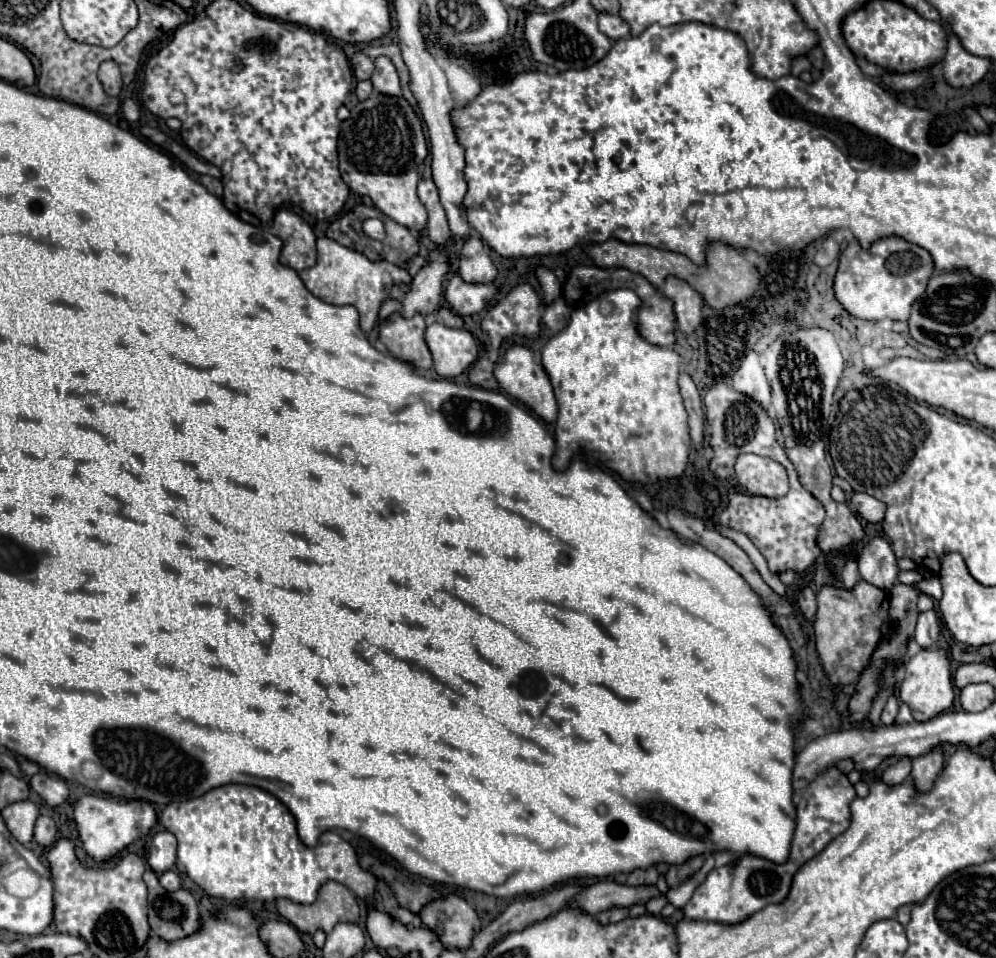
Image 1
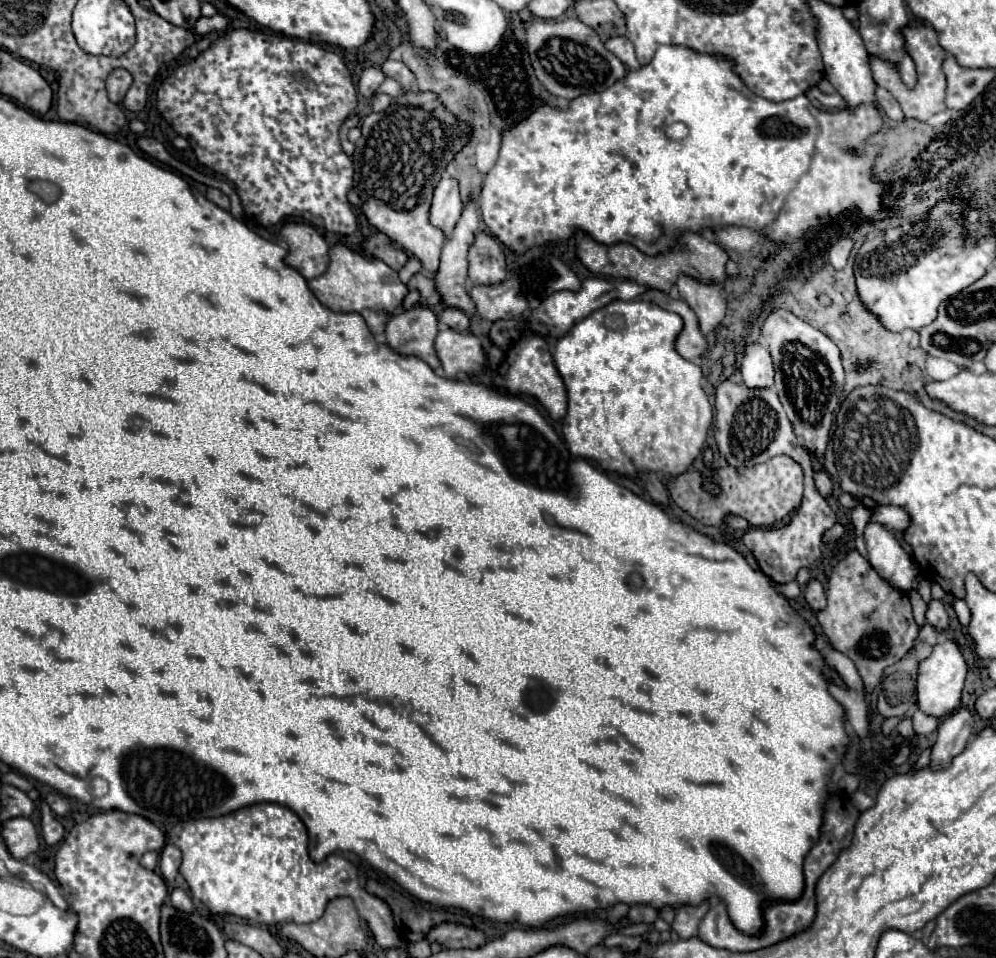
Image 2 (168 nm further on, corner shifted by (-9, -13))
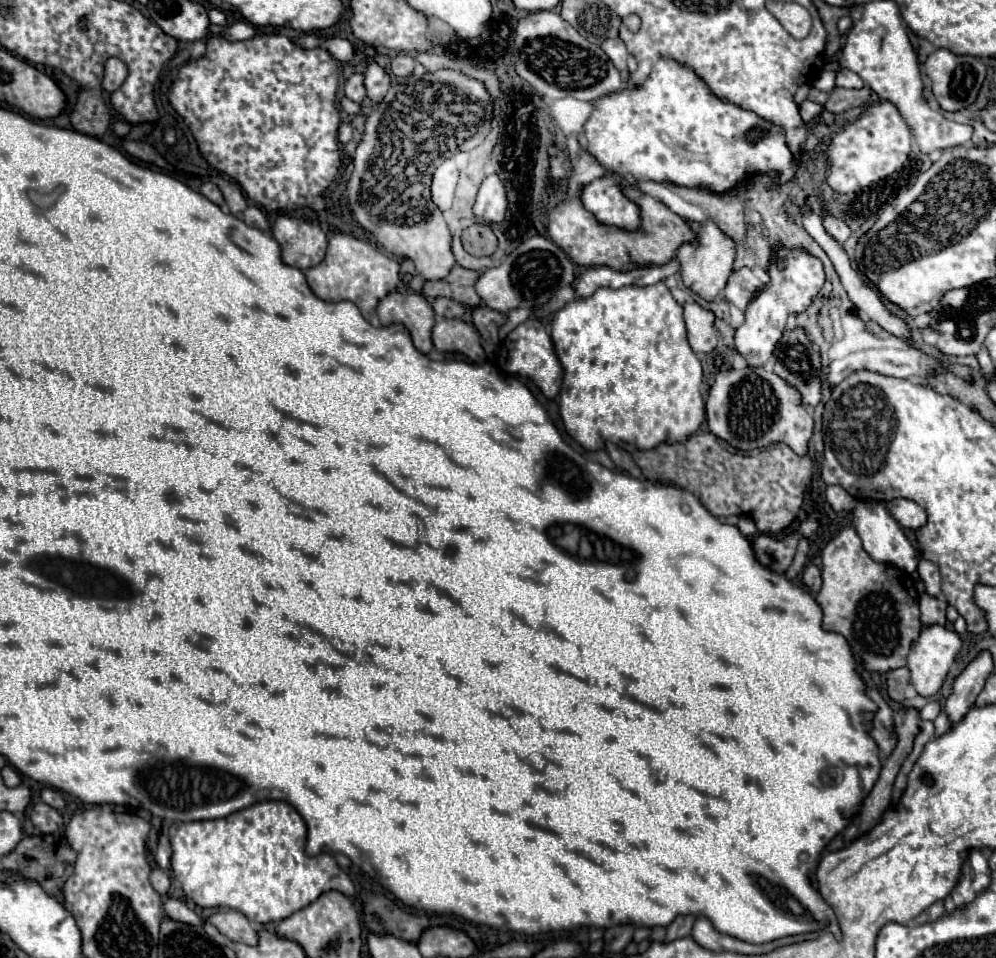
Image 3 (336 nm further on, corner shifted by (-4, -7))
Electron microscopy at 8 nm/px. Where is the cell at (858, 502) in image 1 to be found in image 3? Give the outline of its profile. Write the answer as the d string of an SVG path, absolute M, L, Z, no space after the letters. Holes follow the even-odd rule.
M892 499L886 503L886 509L890 511L890 515L908 529L918 529L926 523L926 513L920 505L916 505L910 499Z

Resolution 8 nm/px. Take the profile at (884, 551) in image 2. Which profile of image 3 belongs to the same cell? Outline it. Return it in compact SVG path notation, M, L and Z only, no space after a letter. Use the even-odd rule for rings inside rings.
M860 501L854 507L852 515L854 515L854 521L852 521L854 529L860 535L866 553L870 553L870 557L874 557L874 561L882 561L882 563L894 565L894 567L898 567L898 569L902 569L906 573L916 571L918 561L920 561L918 553L914 551L914 547L910 545L910 541L902 533L900 525L890 517L890 513L886 511L884 503L878 503L878 501Z

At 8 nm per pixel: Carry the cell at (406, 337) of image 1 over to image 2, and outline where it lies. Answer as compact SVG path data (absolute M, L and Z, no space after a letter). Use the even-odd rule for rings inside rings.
M415 305L391 315L385 327L385 337L397 353L415 355L433 369L441 365L433 347L437 337L437 317L429 307Z

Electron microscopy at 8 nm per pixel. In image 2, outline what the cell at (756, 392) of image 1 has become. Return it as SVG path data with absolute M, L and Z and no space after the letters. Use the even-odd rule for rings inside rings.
M747 343L741 361L741 373L747 387L771 387L773 385L773 361L769 349L761 343Z

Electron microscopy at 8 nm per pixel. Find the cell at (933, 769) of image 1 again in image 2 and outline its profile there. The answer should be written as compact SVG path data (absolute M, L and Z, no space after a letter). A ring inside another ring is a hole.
M955 709L939 725L939 737L933 745L931 763L947 763L951 755L959 755L967 745L975 727L975 713L969 709Z

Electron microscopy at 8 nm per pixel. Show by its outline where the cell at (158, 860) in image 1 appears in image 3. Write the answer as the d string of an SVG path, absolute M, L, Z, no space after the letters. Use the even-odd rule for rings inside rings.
M166 833L160 835L158 839L158 847L154 851L154 861L162 871L170 871L170 857L172 857L172 849L170 849L170 839Z

